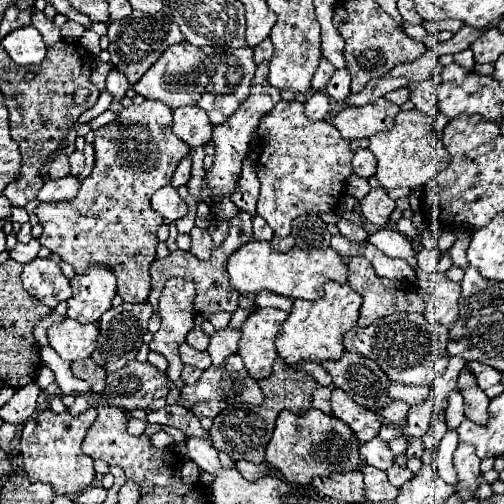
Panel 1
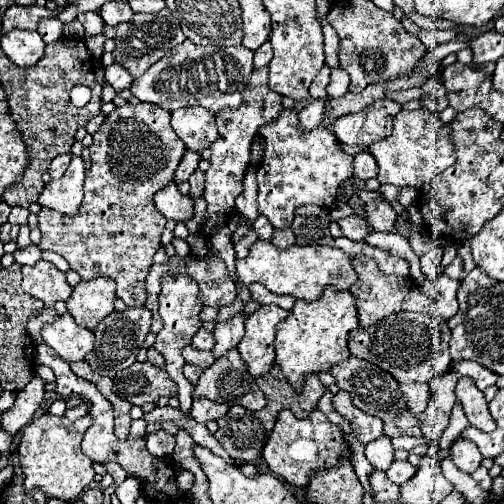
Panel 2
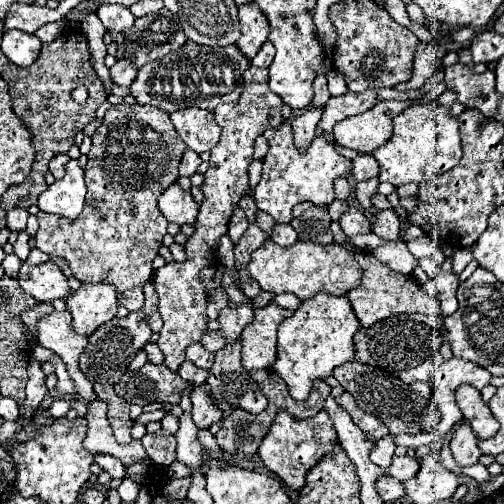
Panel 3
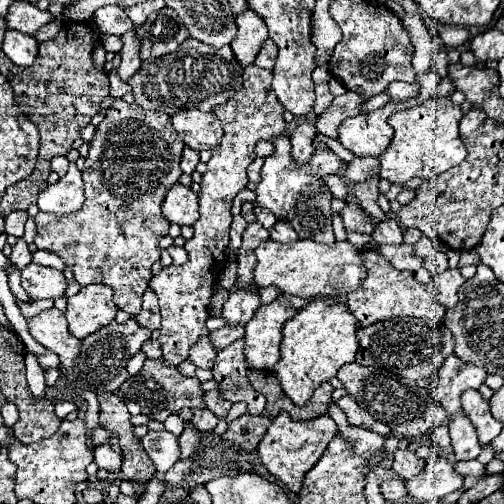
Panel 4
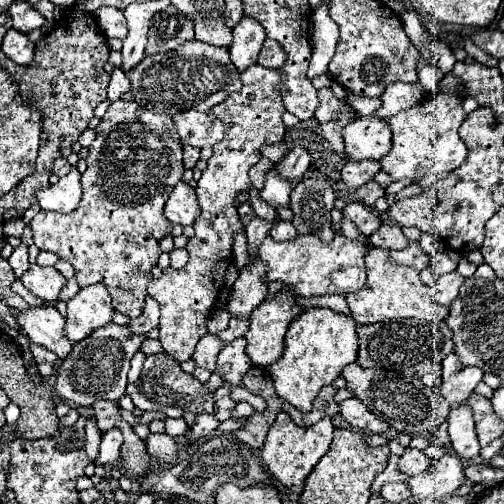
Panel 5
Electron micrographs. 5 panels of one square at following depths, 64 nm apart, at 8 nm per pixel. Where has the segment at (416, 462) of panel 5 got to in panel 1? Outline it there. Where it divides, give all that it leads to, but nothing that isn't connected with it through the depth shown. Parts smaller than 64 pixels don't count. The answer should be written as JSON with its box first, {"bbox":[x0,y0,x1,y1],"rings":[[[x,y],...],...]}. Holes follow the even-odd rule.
{"bbox":[386,464,414,488],"rings":[[[392,464],[392,466],[386,470],[386,474],[388,474],[390,484],[392,484],[392,486],[396,486],[396,488],[402,488],[402,484],[404,484],[404,482],[408,482],[408,480],[414,476],[408,468],[398,466],[398,464]]]}

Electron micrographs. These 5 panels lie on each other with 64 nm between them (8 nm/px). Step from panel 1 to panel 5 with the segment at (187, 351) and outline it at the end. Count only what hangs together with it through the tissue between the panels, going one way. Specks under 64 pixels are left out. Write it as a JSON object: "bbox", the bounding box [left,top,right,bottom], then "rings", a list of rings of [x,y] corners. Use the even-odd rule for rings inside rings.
{"bbox":[192,334,222,372],"rings":[[[206,334],[200,338],[200,342],[196,344],[196,350],[194,350],[194,356],[192,360],[200,366],[200,368],[208,368],[214,372],[216,368],[216,356],[218,352],[222,350],[222,342],[212,336],[212,334]]]}

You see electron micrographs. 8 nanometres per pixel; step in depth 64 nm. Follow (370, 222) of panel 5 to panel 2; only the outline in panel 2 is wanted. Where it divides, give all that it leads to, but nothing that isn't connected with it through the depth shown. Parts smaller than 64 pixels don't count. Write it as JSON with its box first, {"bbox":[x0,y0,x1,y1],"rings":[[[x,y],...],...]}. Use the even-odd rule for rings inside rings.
{"bbox":[338,216,370,240],"rings":[[[348,216],[348,218],[342,218],[338,220],[338,226],[342,230],[342,234],[350,240],[364,240],[370,232],[370,226],[364,218],[360,216]]]}

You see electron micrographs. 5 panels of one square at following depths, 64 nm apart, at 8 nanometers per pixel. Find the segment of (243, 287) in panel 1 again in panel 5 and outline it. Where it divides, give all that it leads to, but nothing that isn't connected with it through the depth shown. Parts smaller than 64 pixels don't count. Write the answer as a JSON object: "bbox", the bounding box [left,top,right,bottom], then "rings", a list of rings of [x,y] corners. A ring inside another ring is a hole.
{"bbox":[258,234,368,296],"rings":[[[316,234],[296,236],[288,242],[276,242],[270,236],[260,244],[258,258],[268,266],[264,282],[282,282],[296,296],[324,296],[324,294],[350,294],[364,286],[366,266],[364,256],[368,246],[362,242],[336,236],[330,244],[320,242]]]}

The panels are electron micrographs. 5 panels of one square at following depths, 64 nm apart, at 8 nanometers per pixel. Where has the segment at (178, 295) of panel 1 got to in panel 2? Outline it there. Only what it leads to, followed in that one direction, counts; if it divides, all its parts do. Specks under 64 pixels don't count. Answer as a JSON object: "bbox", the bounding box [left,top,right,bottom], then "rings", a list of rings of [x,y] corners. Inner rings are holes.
{"bbox":[154,274,202,412],"rings":[[[180,274],[180,276],[164,276],[162,278],[162,292],[160,292],[160,316],[162,316],[162,330],[156,334],[156,342],[154,342],[154,348],[166,358],[166,372],[168,376],[176,382],[178,386],[178,400],[180,400],[180,408],[184,412],[190,412],[190,406],[192,406],[192,384],[184,378],[182,374],[182,366],[184,366],[184,358],[180,354],[180,350],[190,344],[190,338],[196,334],[196,330],[202,326],[200,322],[200,310],[202,306],[198,304],[198,284],[186,276],[186,274]]]}

